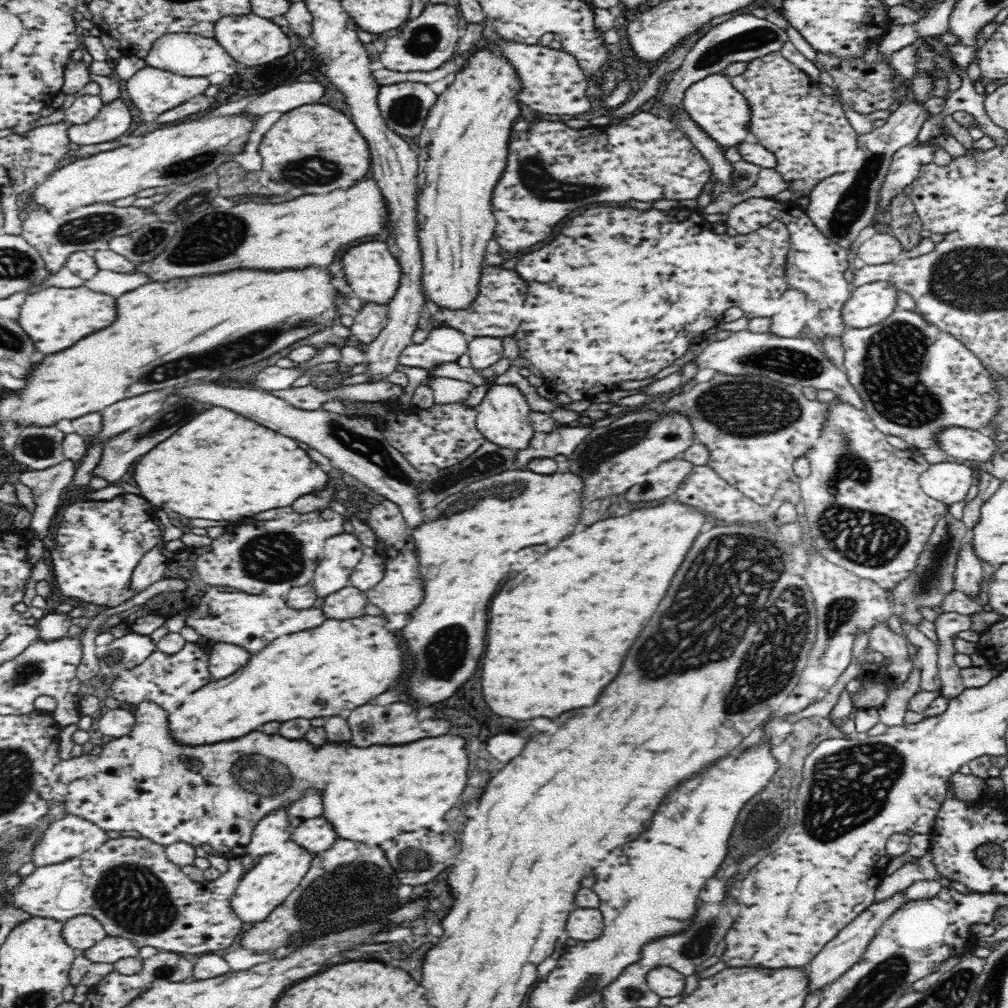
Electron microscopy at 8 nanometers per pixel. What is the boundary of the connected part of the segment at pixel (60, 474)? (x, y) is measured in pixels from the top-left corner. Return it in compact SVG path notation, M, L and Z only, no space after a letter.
M65 458L44 470L33 469L20 474L20 482L28 486L33 494L35 510L29 528L35 530L39 536L37 539L43 540L48 534L52 518L63 502L62 490L67 489L76 470L75 462Z

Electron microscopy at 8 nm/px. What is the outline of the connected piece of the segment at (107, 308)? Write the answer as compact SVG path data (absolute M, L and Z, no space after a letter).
M46 287L26 295L19 314L16 321L22 326L22 330L34 342L42 342L42 346L36 346L36 350L52 354L70 348L80 338L112 324L112 320L116 320L116 304L112 296L98 294L88 288Z

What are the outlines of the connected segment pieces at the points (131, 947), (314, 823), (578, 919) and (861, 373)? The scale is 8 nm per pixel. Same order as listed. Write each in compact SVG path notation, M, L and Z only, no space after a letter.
M107 935L98 944L88 948L82 953L92 962L107 962L113 964L120 958L126 956L139 957L140 947L136 945L136 941L120 936Z
M320 815L296 826L291 839L302 848L306 848L306 851L312 852L312 856L316 856L334 844L336 830L324 815Z
M599 907L577 908L568 917L568 924L565 924L558 942L564 943L567 938L574 938L574 940L579 941L593 941L601 935L603 930L603 914L600 912Z
M896 308L888 318L882 322L868 326L868 328L854 328L848 327L841 336L841 343L844 347L844 371L849 378L852 386L858 391L864 403L865 412L870 416L871 421L876 425L880 432L892 434L905 440L910 447L932 448L937 446L935 436L943 428L956 426L964 427L972 430L985 431L989 422L998 416L999 407L999 394L993 385L992 372L988 372L988 368L984 366L981 360L971 351L964 346L955 336L948 332L941 331L938 327L928 323L920 313L914 311L907 311L902 308Z

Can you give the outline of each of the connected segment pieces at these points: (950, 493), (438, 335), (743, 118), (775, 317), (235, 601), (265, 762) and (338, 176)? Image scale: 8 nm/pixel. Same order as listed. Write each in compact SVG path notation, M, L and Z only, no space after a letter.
M938 462L931 464L919 478L922 490L946 505L965 500L974 484L972 469L963 463Z
M436 327L432 329L428 338L420 344L412 343L399 354L399 364L404 366L415 366L429 370L440 363L457 362L459 356L467 351L469 342L464 337L464 333L450 327Z
M718 72L710 74L686 89L683 98L683 109L690 118L704 131L708 137L718 142L718 145L727 151L746 140L749 132L751 110L744 95L740 94L731 83L731 79Z
M788 288L780 296L778 309L770 317L768 333L778 337L794 338L806 326L808 319L806 295L798 289Z
M211 586L203 596L195 599L195 603L196 610L188 612L185 625L195 629L202 642L208 645L215 642L236 644L248 650L251 655L263 650L266 644L270 644L279 636L312 630L327 620L321 608L294 609L288 606L283 596L221 592L215 586Z
M144 700L144 702L136 706L136 711L133 712L135 716L135 723L132 730L124 736L112 739L104 745L104 749L97 754L98 761L96 762L94 769L88 775L69 782L65 788L68 790L64 794L64 805L66 805L66 814L82 817L96 824L97 827L102 828L106 832L108 830L136 830L140 836L152 840L152 842L165 847L169 847L174 842L185 842L196 846L202 846L202 844L210 844L214 851L221 853L221 856L227 860L233 860L236 857L241 857L245 854L247 844L251 839L253 828L264 818L268 816L270 812L278 810L278 808L288 808L296 800L302 798L304 790L308 788L315 788L318 792L324 792L326 782L328 782L328 772L330 772L330 766L344 754L350 750L350 744L344 742L344 744L334 744L334 742L326 742L320 746L310 744L306 740L288 740L284 736L268 736L264 732L250 732L248 736L242 736L242 738L223 740L214 744L201 744L196 746L182 745L178 743L174 737L172 737L172 731L168 727L168 712L158 706L156 702L150 702Z
M306 104L286 112L264 134L258 152L264 170L270 172L272 180L292 182L292 186L302 188L308 194L326 194L336 188L348 188L362 178L370 166L368 144L356 126L342 112L322 104Z

